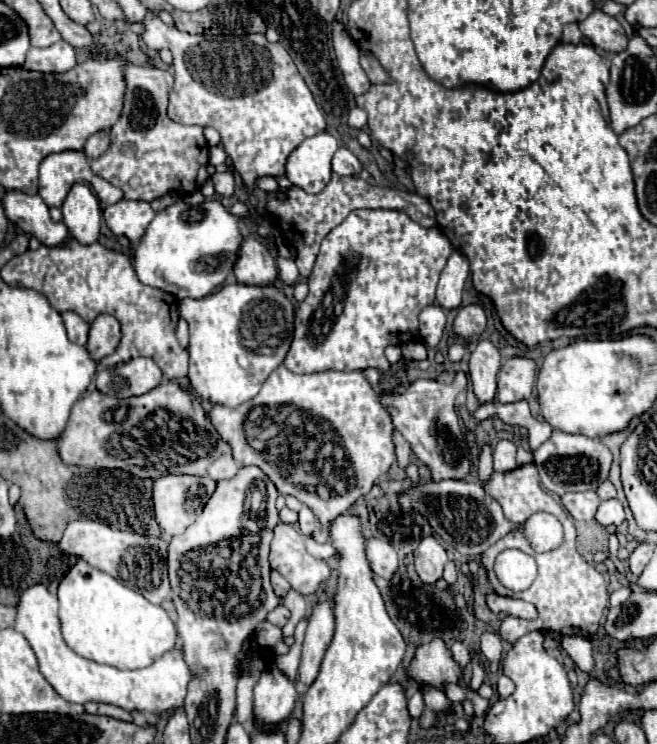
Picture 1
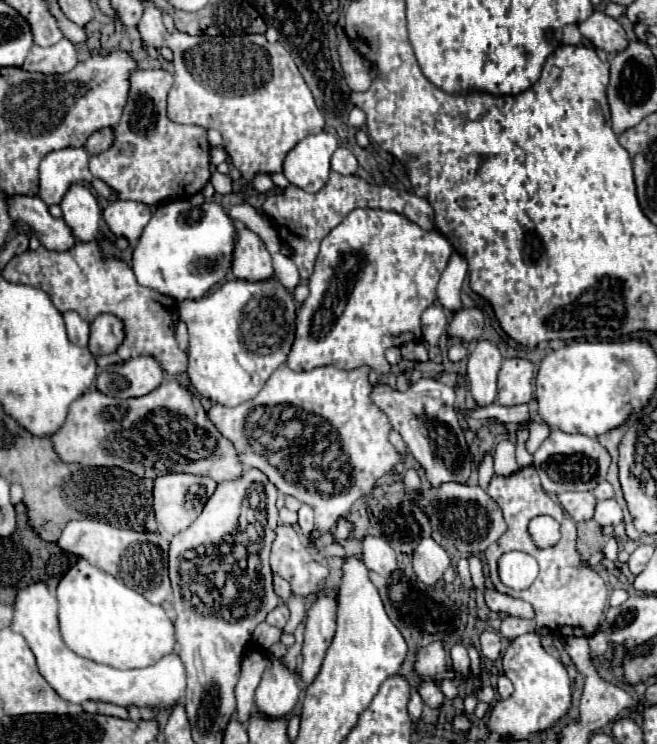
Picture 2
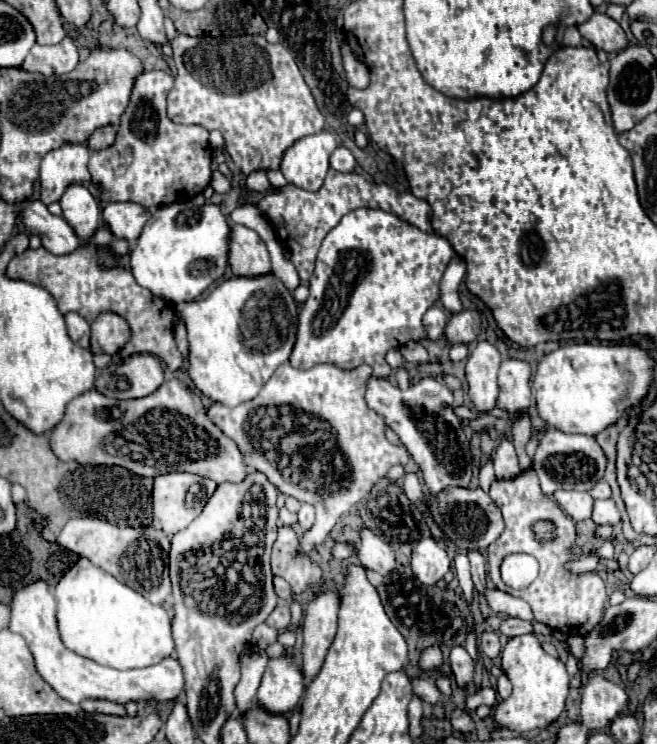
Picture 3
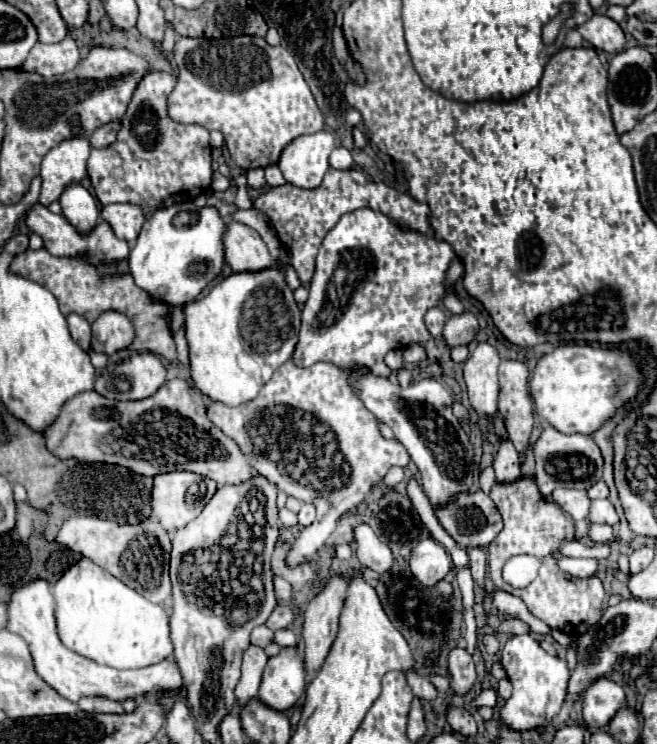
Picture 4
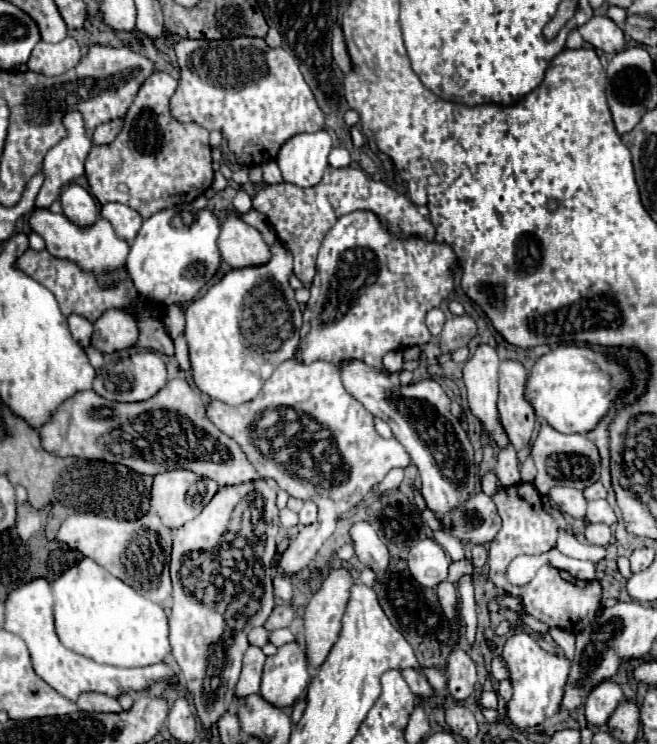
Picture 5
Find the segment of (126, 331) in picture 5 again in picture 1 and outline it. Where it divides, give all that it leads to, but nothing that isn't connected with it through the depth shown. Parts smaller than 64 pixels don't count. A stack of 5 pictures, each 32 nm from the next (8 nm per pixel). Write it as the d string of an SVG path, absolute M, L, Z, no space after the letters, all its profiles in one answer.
M100 314L92 324L90 324L90 334L88 334L88 352L90 356L98 362L100 358L112 354L116 346L120 344L120 322L112 318L110 314Z

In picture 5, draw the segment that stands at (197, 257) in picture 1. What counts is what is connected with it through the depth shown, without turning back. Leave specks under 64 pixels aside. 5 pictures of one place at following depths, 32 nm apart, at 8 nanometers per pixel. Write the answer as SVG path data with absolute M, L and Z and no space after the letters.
M192 204L166 208L166 210L156 212L152 218L144 220L134 244L130 246L130 254L126 258L126 270L138 294L150 304L164 304L164 306L188 304L200 292L200 288L216 274L220 266L220 252L216 246L218 234L220 234L218 218L210 210L192 208Z

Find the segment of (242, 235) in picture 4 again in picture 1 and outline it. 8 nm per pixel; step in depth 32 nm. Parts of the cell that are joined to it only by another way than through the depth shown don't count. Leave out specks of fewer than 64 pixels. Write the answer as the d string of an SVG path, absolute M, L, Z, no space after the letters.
M244 234L234 264L234 274L236 280L242 284L266 286L276 280L274 258L270 256L268 248L262 242L258 242L252 234Z

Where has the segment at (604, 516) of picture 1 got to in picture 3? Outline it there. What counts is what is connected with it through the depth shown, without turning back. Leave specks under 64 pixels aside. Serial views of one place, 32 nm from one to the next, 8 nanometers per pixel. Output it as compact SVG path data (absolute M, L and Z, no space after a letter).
M596 500L594 510L592 510L592 520L596 524L618 524L620 522L620 512L612 500Z

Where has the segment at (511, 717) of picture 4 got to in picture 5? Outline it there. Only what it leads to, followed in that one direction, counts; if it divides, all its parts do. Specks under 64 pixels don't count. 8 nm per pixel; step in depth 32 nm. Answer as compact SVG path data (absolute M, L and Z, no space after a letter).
M522 632L506 640L502 658L510 670L510 682L514 688L514 696L508 702L508 718L518 728L528 728L542 724L546 718L554 716L560 708L564 684L570 670L570 660L560 654L538 654L538 658L526 658L526 654L522 654Z

